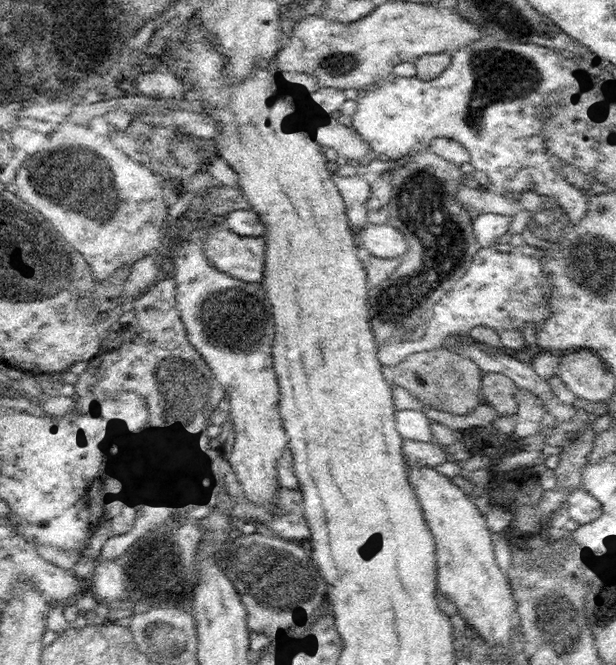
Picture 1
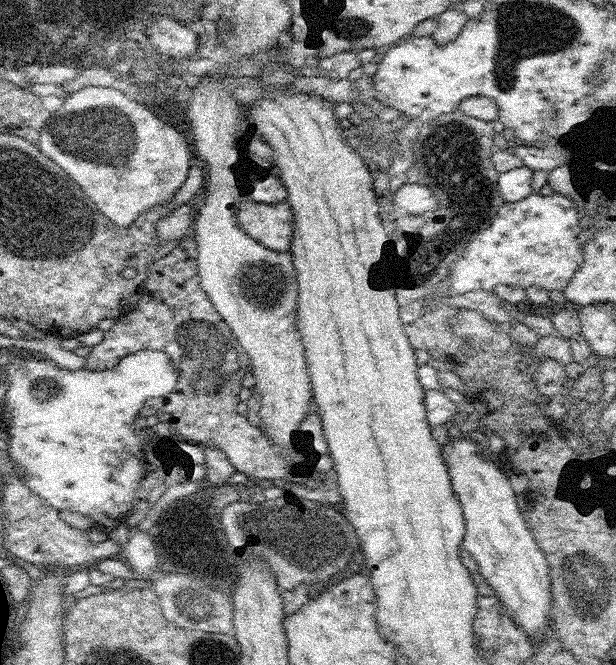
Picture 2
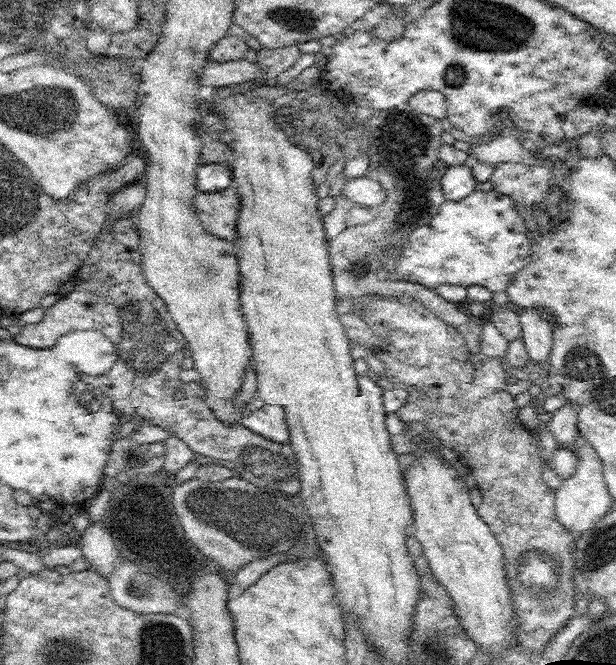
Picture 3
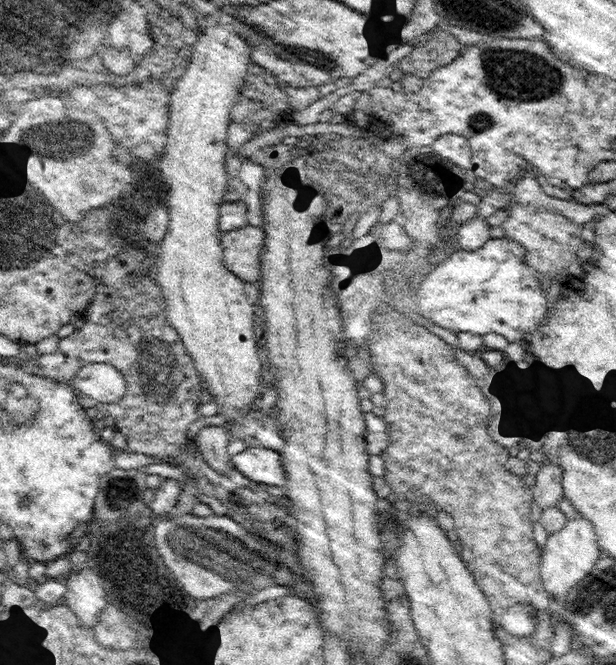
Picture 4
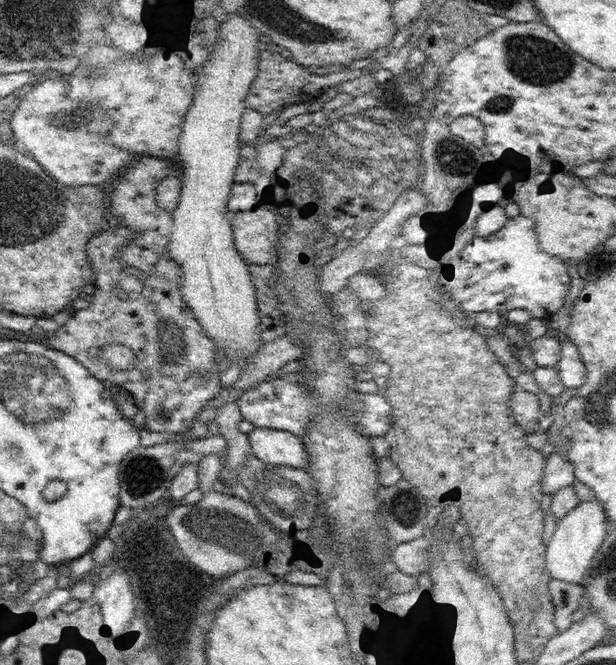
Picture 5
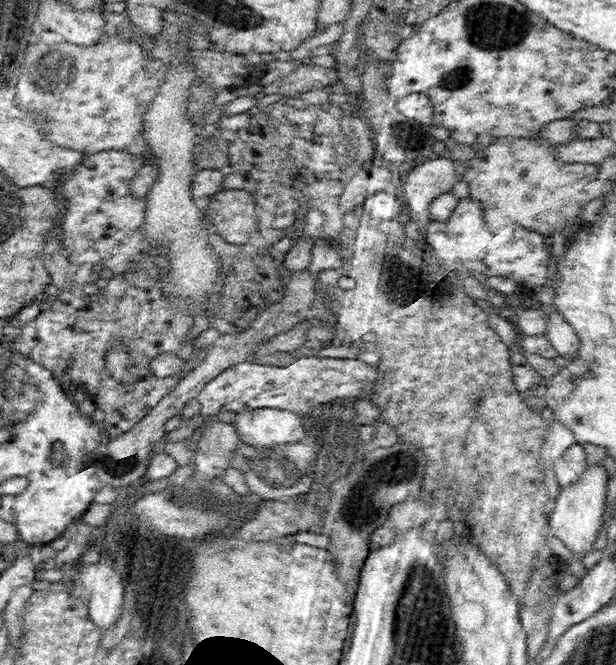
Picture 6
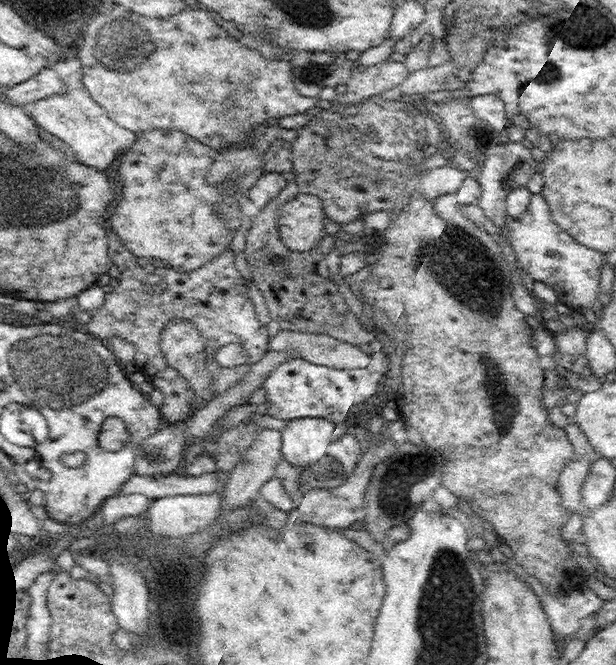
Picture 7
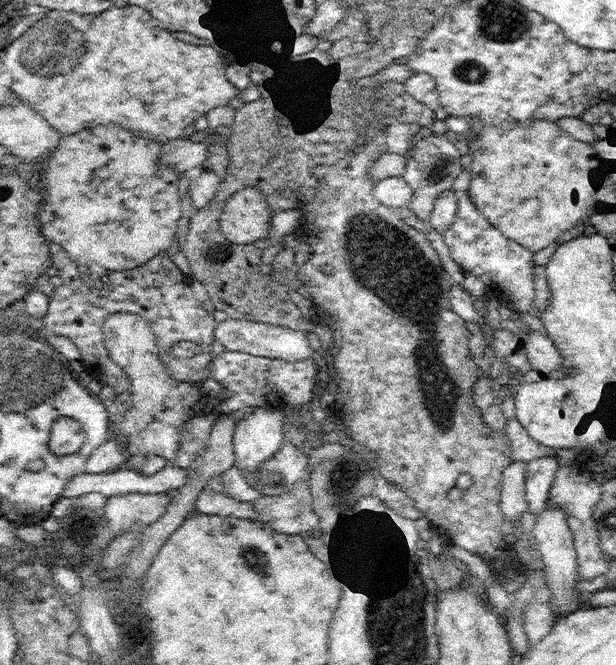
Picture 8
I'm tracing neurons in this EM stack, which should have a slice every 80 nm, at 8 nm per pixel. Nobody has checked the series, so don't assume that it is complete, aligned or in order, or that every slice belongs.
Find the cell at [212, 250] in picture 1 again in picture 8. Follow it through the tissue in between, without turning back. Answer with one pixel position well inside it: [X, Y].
[246, 219]

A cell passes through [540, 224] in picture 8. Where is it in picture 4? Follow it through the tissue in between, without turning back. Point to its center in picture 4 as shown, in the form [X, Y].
[552, 242]

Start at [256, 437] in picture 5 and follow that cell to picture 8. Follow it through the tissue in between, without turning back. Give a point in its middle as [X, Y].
[257, 437]

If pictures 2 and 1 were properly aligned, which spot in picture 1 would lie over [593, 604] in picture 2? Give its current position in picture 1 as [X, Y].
[565, 637]

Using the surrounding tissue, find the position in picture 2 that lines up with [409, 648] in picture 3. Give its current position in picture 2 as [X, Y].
[460, 657]

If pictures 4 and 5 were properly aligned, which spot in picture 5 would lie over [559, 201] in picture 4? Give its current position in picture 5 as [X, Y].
[580, 177]

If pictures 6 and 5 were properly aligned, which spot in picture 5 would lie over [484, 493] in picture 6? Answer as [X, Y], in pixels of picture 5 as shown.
[479, 535]

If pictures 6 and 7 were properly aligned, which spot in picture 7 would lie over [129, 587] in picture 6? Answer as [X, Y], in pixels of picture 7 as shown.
[153, 583]

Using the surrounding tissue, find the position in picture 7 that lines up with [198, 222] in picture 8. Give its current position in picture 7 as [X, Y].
[257, 227]

